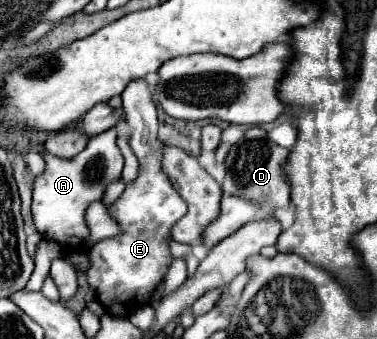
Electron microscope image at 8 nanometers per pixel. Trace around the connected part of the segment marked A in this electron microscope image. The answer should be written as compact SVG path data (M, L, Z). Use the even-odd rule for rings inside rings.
M115 128L103 134L97 134L89 138L89 144L81 154L69 160L47 156L45 150L41 150L47 162L47 168L45 168L45 174L35 180L31 216L39 234L45 236L47 240L59 242L65 248L63 250L65 254L79 250L87 238L87 226L85 226L87 206L93 200L101 200L105 186L111 180L117 180L121 176L123 156L115 144L115 138L117 138Z

